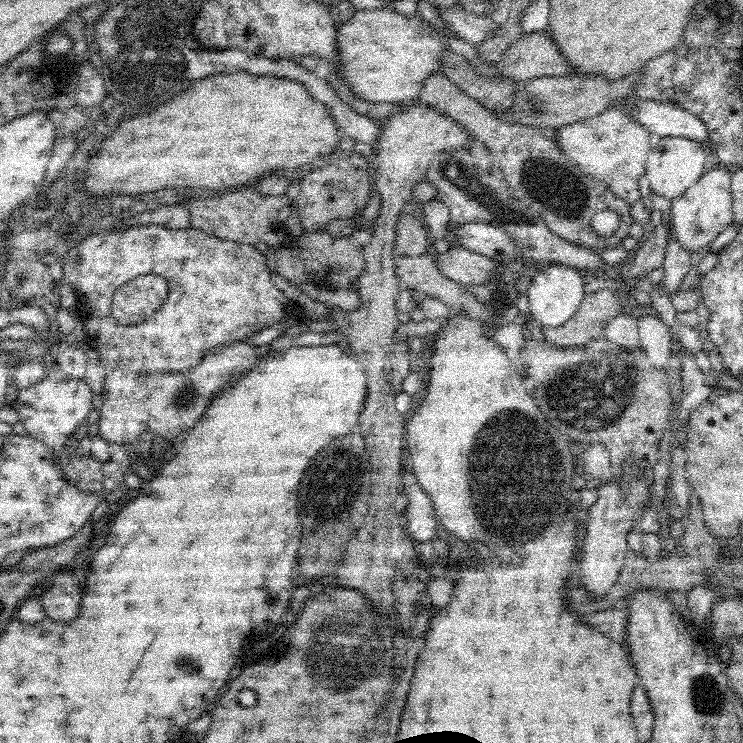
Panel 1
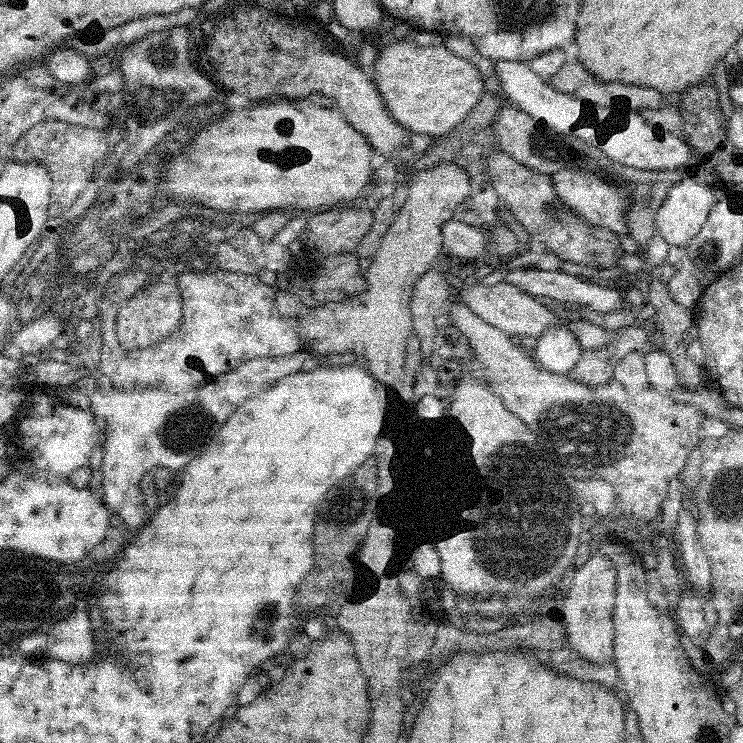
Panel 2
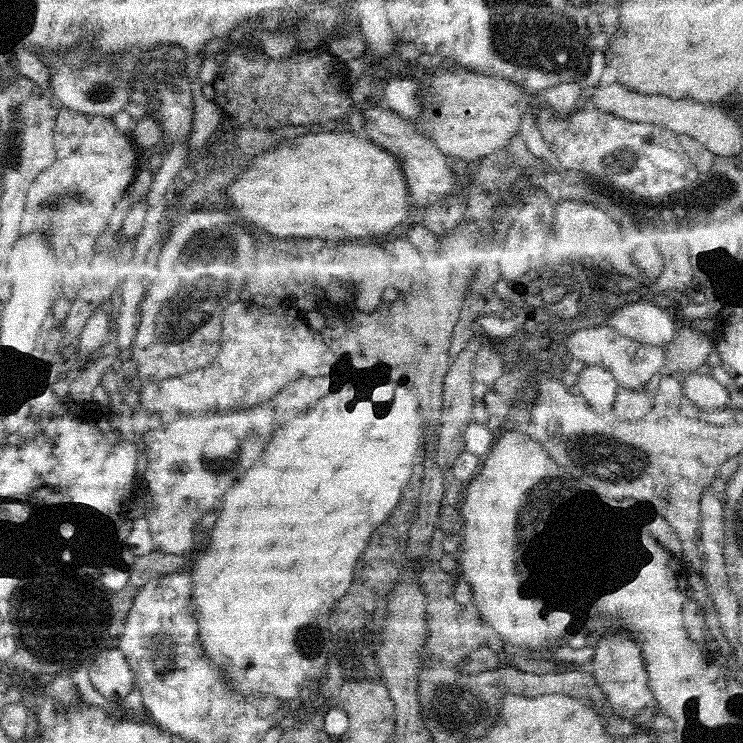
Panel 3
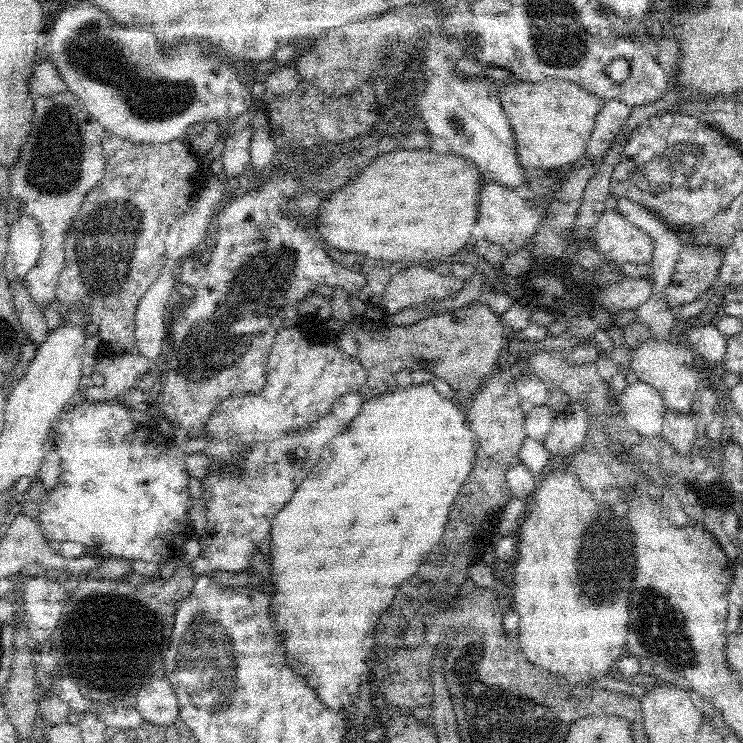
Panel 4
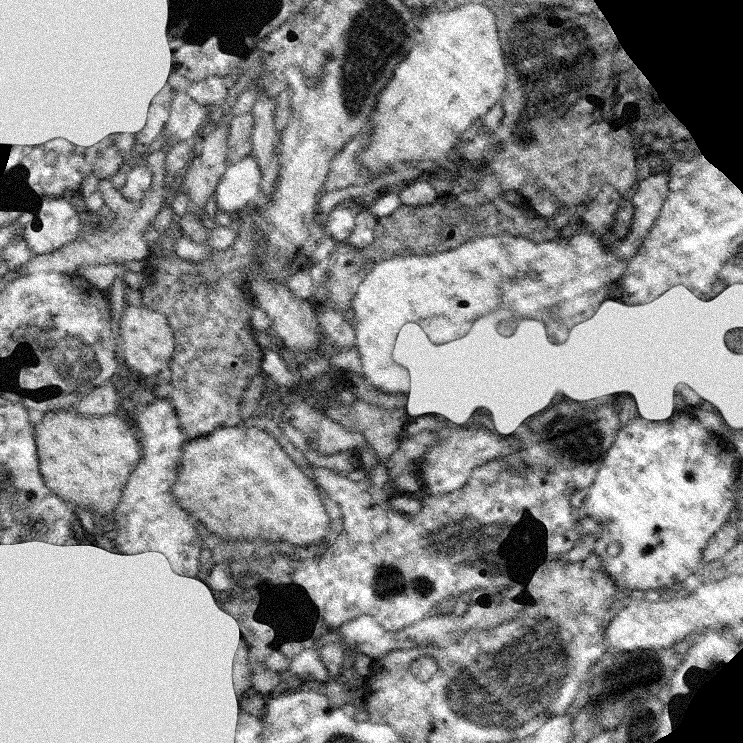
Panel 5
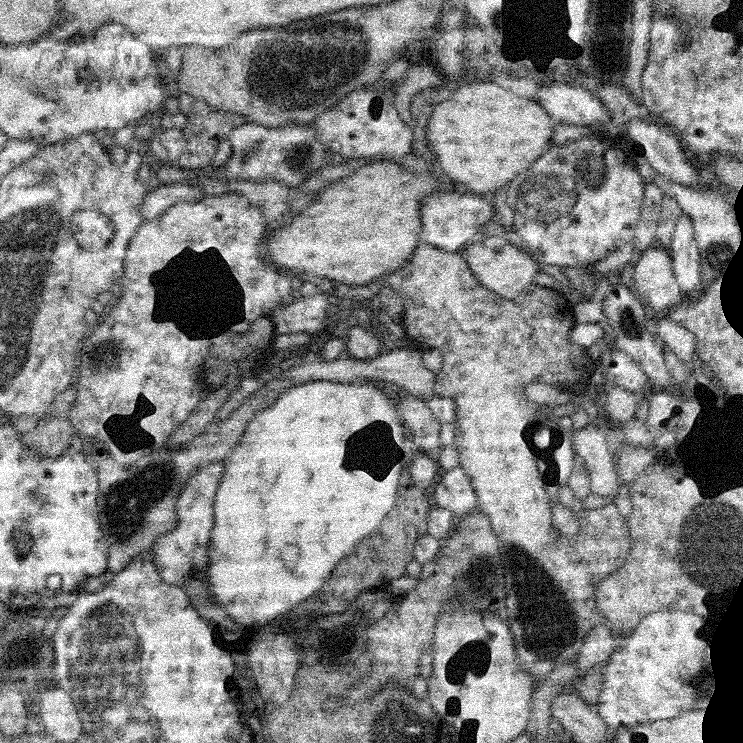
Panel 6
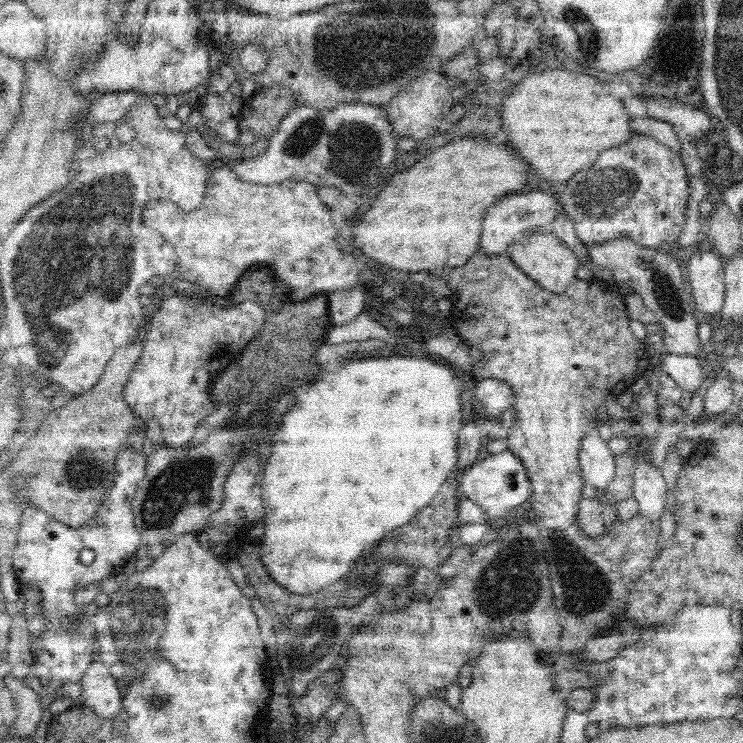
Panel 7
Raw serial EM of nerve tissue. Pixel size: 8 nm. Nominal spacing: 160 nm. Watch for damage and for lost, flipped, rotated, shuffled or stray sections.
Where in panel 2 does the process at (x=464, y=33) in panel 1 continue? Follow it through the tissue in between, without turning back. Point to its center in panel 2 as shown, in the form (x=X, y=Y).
(x=624, y=137)

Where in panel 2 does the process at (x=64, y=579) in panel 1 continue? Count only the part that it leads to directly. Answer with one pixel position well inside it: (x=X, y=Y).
(x=72, y=642)

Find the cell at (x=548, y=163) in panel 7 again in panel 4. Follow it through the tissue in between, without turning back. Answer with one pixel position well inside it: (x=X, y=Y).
(x=552, y=121)

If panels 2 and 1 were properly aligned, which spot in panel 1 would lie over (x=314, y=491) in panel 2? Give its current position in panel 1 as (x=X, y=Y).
(x=308, y=466)

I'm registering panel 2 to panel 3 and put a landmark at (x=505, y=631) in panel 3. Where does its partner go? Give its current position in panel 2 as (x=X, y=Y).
(x=466, y=611)

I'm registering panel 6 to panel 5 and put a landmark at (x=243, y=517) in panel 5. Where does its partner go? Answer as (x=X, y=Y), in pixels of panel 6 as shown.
(x=314, y=197)

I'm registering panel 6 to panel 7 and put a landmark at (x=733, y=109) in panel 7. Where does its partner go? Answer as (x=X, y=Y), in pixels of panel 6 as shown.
(x=677, y=116)

